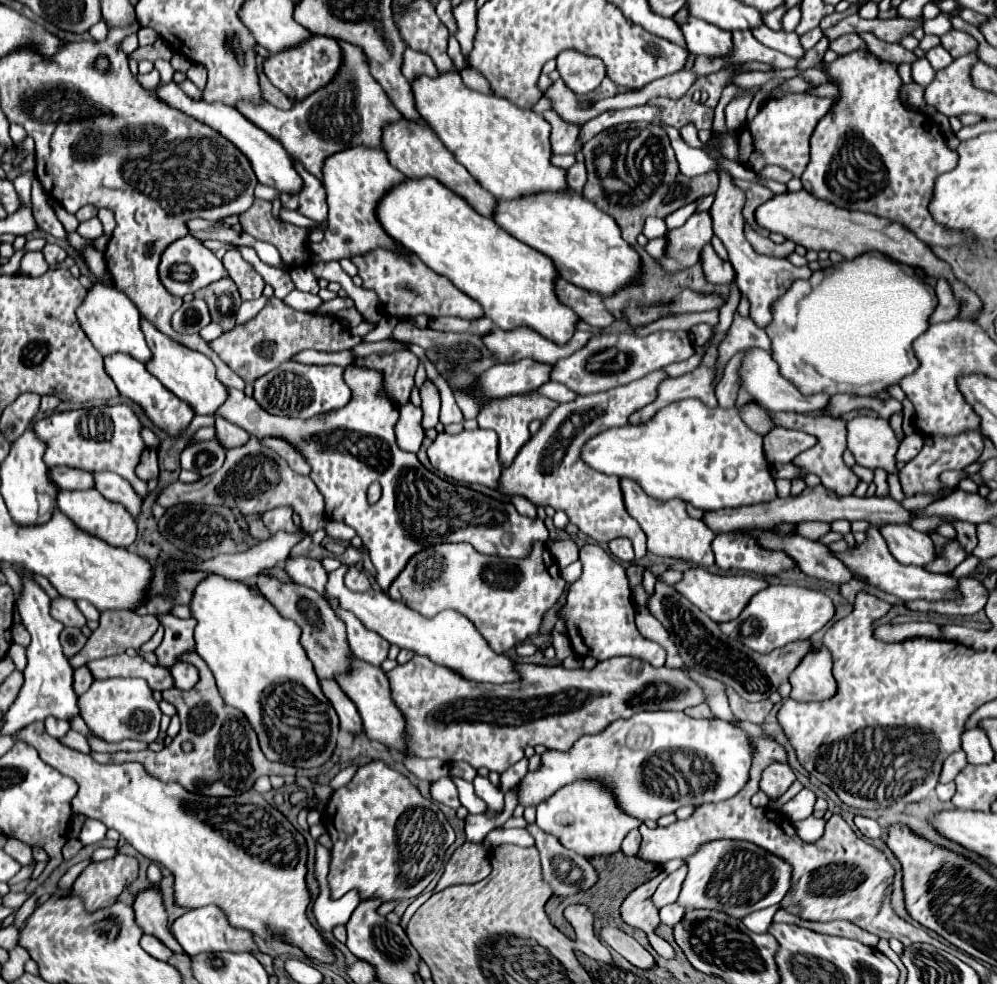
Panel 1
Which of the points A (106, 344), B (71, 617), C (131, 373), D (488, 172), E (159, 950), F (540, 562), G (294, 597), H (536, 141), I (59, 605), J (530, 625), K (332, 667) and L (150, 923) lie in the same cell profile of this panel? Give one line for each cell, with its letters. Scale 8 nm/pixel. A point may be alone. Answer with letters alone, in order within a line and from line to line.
A
B I
C
D H
E
F J
G K
L

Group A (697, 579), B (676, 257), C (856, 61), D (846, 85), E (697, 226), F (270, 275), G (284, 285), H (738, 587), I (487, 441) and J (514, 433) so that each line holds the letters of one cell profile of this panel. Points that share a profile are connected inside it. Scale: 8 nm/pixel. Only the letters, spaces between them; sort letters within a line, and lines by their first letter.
A H
B E
C D
F G
I
J

